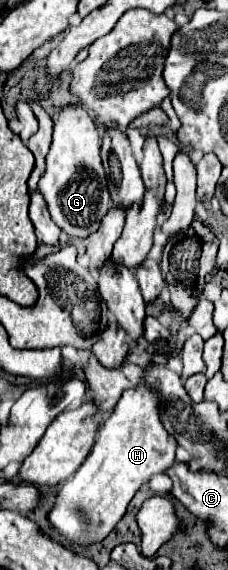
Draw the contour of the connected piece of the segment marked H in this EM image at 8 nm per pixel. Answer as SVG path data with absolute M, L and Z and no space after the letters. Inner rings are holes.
M142 384L136 390L126 390L110 418L98 430L88 458L60 486L48 522L70 544L88 548L102 542L124 516L138 488L150 482L154 474L166 474L174 464L176 442L160 422L158 404L158 394Z

